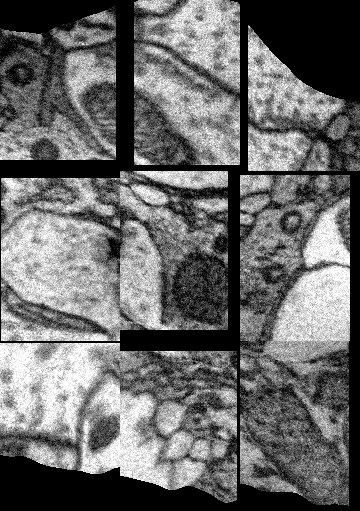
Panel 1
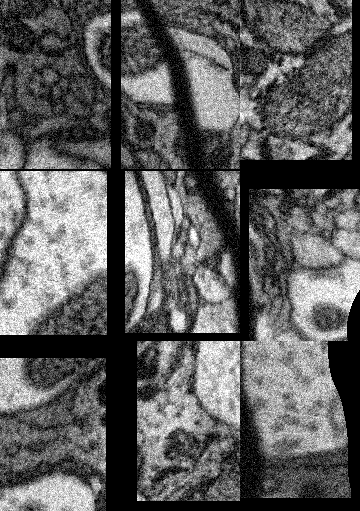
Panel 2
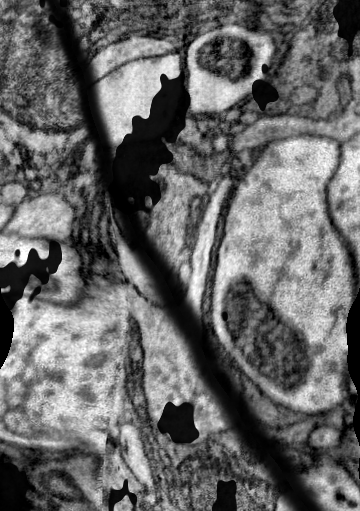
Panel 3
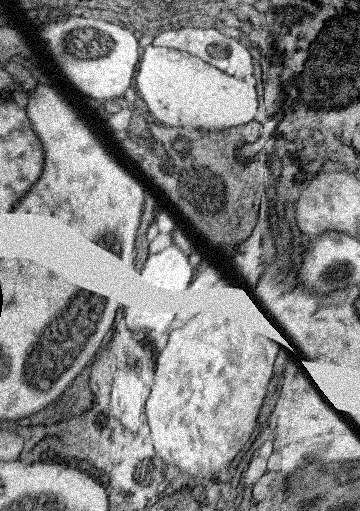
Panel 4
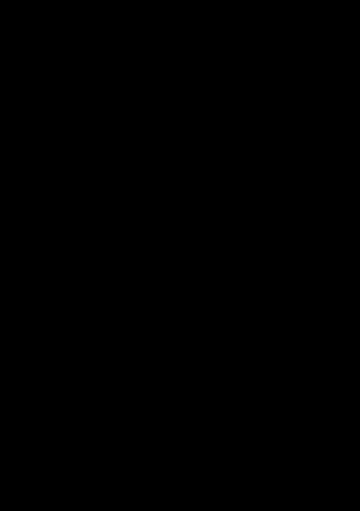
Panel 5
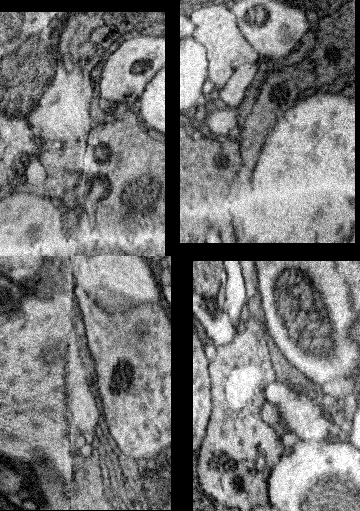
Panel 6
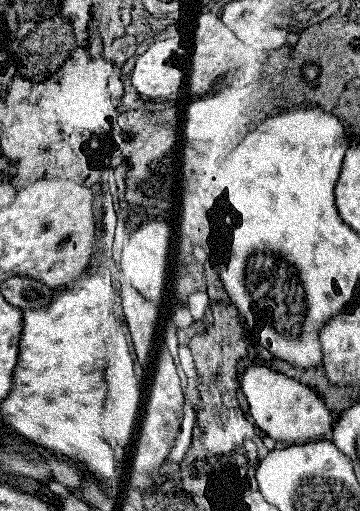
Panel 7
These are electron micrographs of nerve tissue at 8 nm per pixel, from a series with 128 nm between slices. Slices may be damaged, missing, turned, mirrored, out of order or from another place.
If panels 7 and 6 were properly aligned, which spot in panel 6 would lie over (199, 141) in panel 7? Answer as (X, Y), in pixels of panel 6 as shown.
(219, 142)

